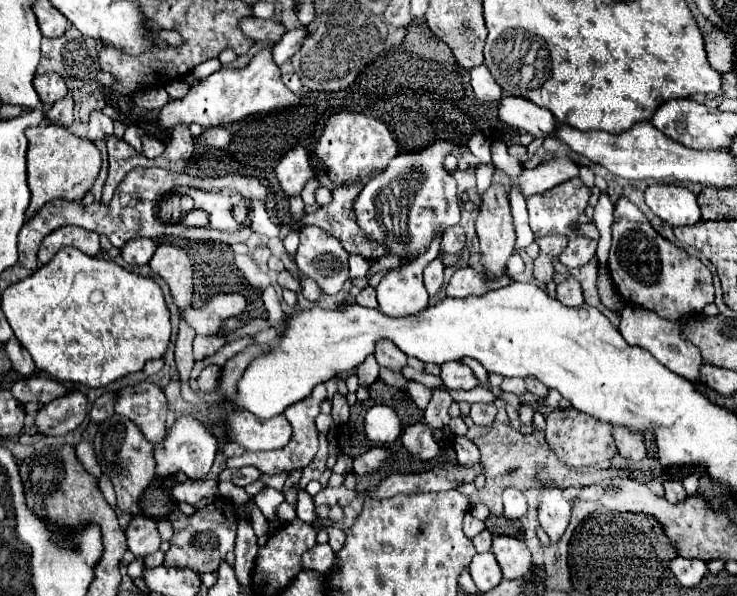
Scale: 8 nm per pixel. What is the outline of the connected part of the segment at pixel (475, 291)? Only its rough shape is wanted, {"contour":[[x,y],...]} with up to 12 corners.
{"contour":[[466,267],[454,271],[446,285],[448,297],[484,295],[510,283],[484,283],[480,271]]}

